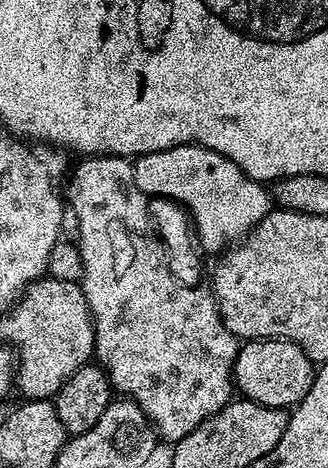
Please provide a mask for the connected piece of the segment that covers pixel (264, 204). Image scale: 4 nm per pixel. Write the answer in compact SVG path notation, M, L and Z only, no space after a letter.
M201 145L142 153L135 158L132 170L136 186L145 195L167 197L188 210L197 242L205 254L221 254L229 245L243 240L272 209L269 190L267 193L261 182L250 179L229 157Z

